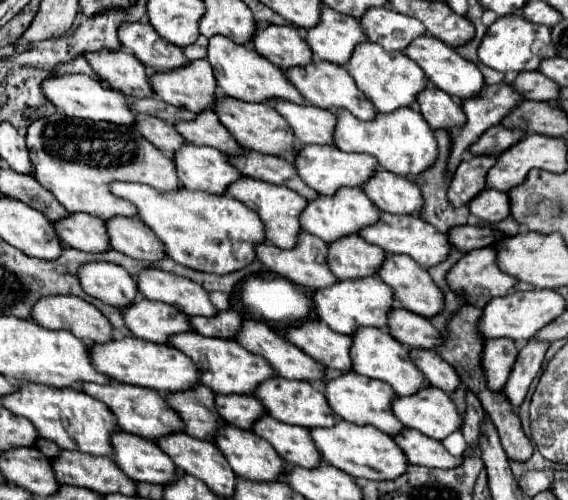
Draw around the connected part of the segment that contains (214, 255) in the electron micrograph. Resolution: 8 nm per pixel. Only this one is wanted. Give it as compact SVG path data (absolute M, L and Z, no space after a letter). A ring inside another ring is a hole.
M114 183L110 191L138 207L140 219L166 247L166 255L180 265L204 273L234 273L256 259L256 245L266 243L266 227L258 213L232 197L210 197L182 187L178 193L158 193L142 183Z

